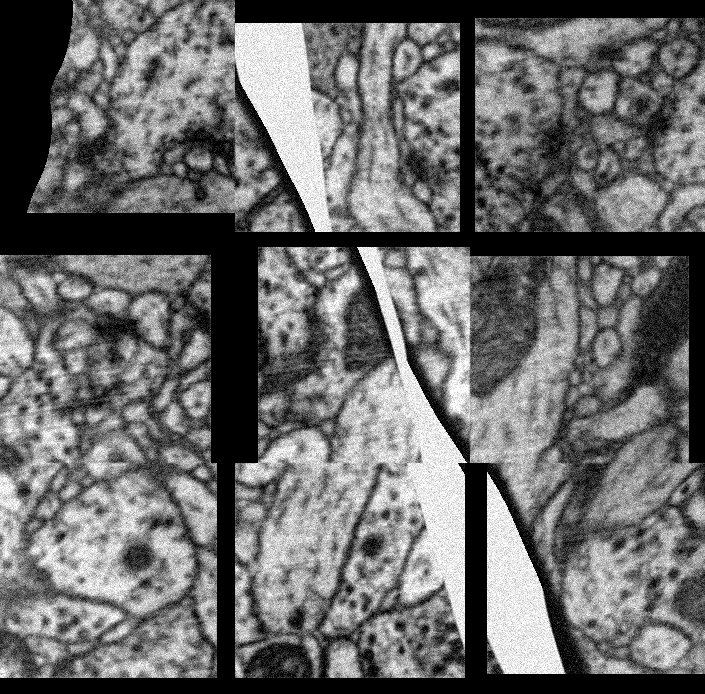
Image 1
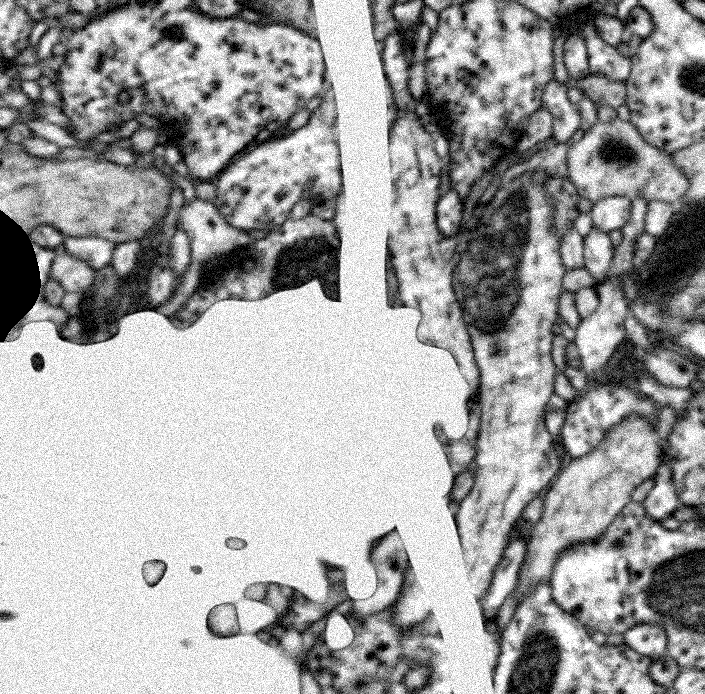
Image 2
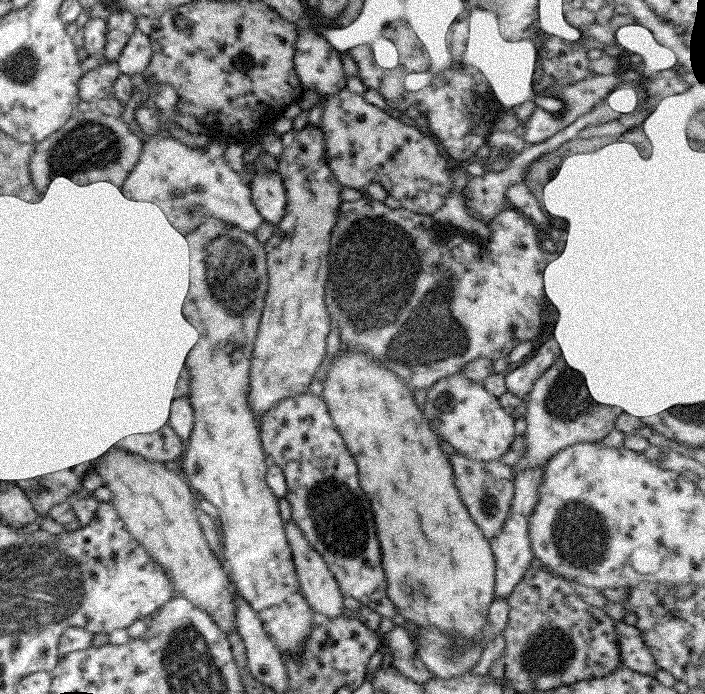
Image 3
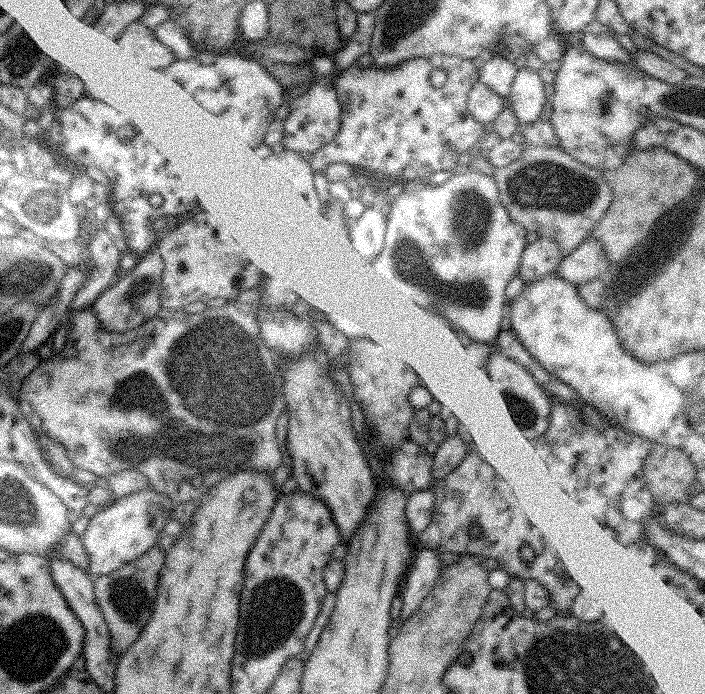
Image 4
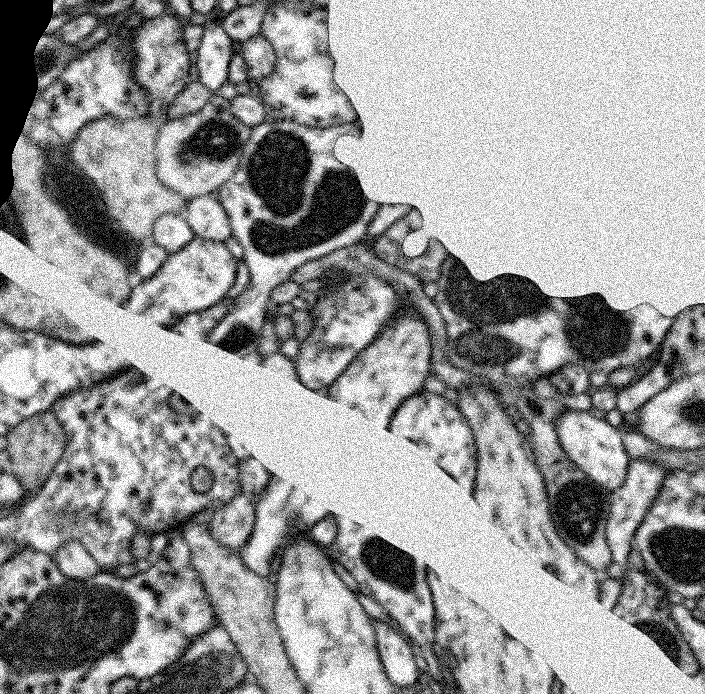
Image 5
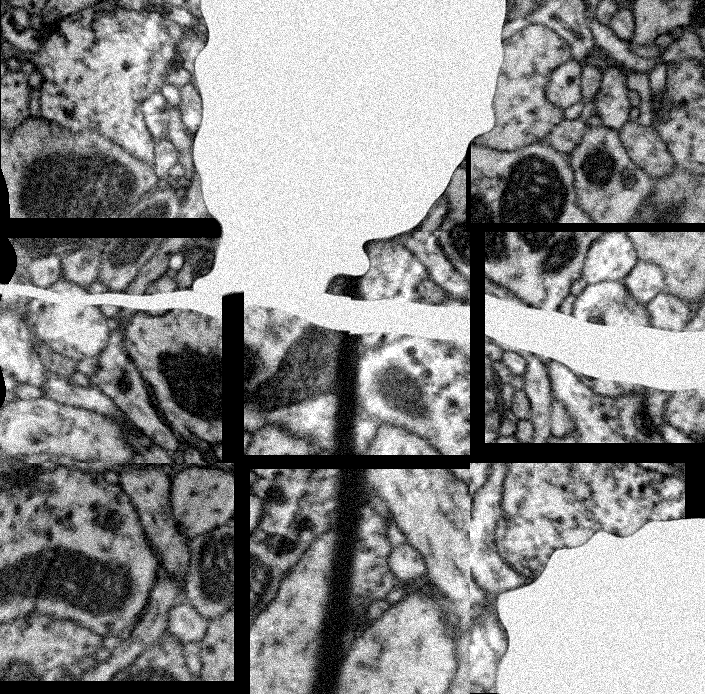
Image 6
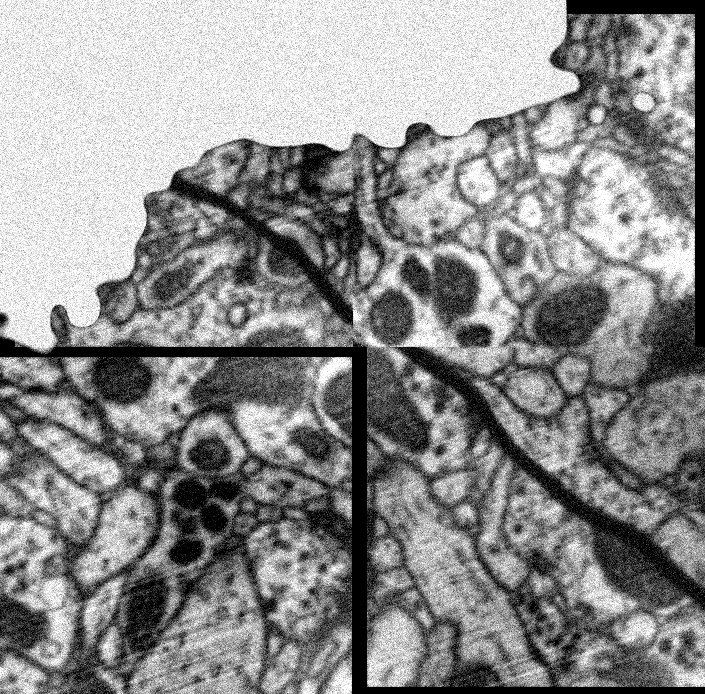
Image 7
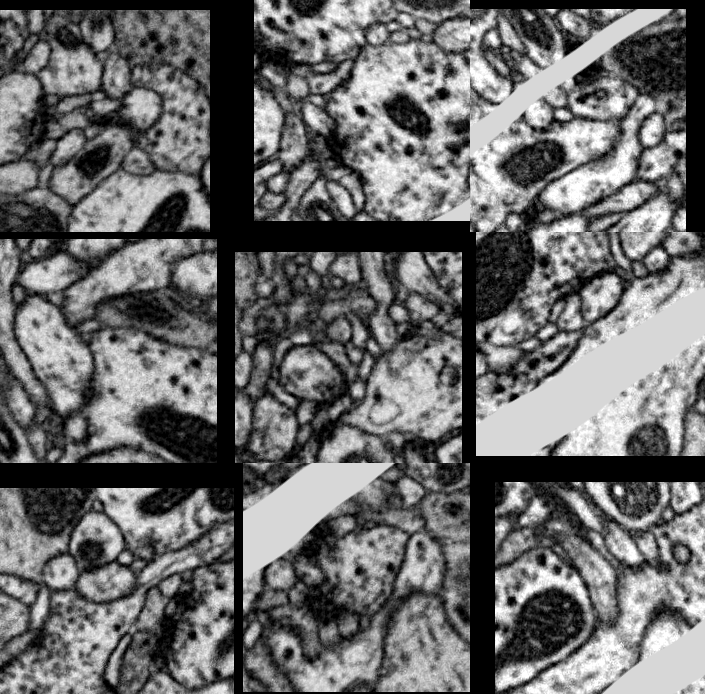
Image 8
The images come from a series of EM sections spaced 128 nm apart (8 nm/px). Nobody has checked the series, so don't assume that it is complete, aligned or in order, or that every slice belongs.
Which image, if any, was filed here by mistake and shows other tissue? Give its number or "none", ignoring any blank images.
none

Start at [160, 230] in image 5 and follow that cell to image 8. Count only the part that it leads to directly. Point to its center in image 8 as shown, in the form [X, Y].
[59, 574]

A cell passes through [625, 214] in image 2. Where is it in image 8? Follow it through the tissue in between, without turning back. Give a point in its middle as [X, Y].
[93, 542]

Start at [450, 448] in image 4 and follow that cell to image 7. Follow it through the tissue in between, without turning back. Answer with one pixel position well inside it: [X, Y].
[451, 490]

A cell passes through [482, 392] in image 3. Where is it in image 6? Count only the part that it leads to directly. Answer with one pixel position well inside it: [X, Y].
[205, 498]

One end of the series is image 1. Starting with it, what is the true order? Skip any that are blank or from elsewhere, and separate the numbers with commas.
1, 2, 3, 4, 5, 6, 7, 8

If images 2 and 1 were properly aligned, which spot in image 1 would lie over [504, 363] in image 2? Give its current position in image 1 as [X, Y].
[501, 417]

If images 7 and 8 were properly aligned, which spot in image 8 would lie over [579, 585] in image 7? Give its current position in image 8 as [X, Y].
[531, 311]

